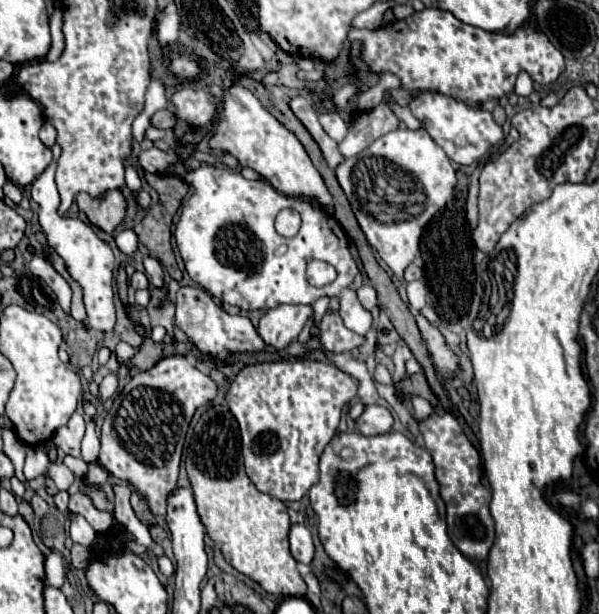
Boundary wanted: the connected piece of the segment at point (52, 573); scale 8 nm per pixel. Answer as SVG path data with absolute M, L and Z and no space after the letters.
M52 552L46 558L46 584L56 586L56 588L62 588L64 584L64 564L58 552Z

